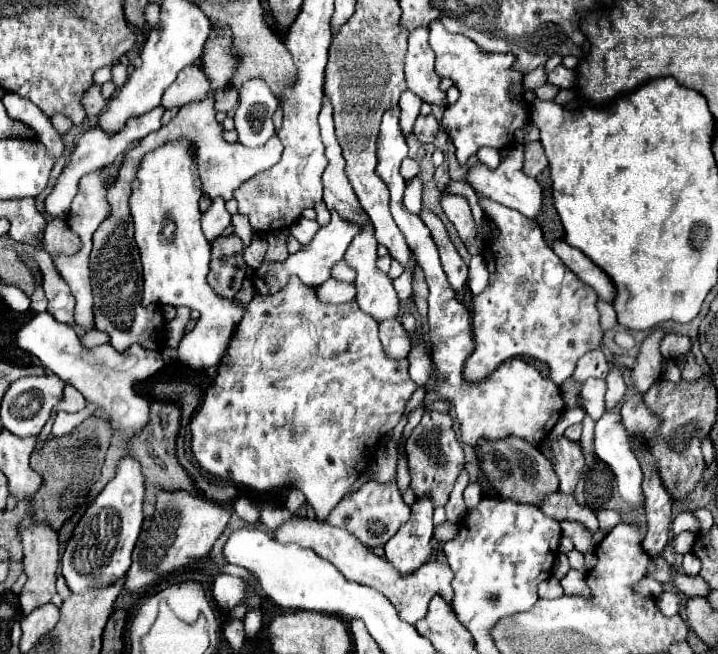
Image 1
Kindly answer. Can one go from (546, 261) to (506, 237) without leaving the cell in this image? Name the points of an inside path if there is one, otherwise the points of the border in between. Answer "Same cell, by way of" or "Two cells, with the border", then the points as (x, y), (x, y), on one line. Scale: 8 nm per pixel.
Same cell, by way of (527, 248)

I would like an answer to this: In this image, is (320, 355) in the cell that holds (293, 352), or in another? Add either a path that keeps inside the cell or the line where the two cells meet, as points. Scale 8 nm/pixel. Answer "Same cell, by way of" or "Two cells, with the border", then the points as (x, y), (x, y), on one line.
Same cell, by way of (307, 346)

